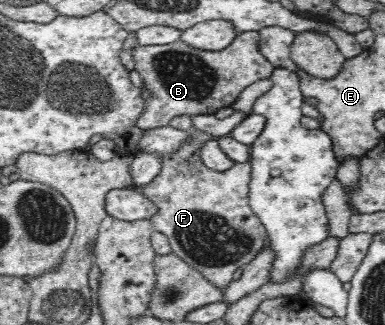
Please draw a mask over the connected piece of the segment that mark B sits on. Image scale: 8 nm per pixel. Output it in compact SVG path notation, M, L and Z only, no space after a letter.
M248 31L238 34L226 48L206 51L186 44L180 39L166 45L137 45L133 50L135 70L140 74L142 83L139 92L144 101L143 110L135 121L142 130L168 125L176 116L212 115L218 109L226 109L238 99L238 95L254 81L271 77L273 65L259 52L259 32Z

